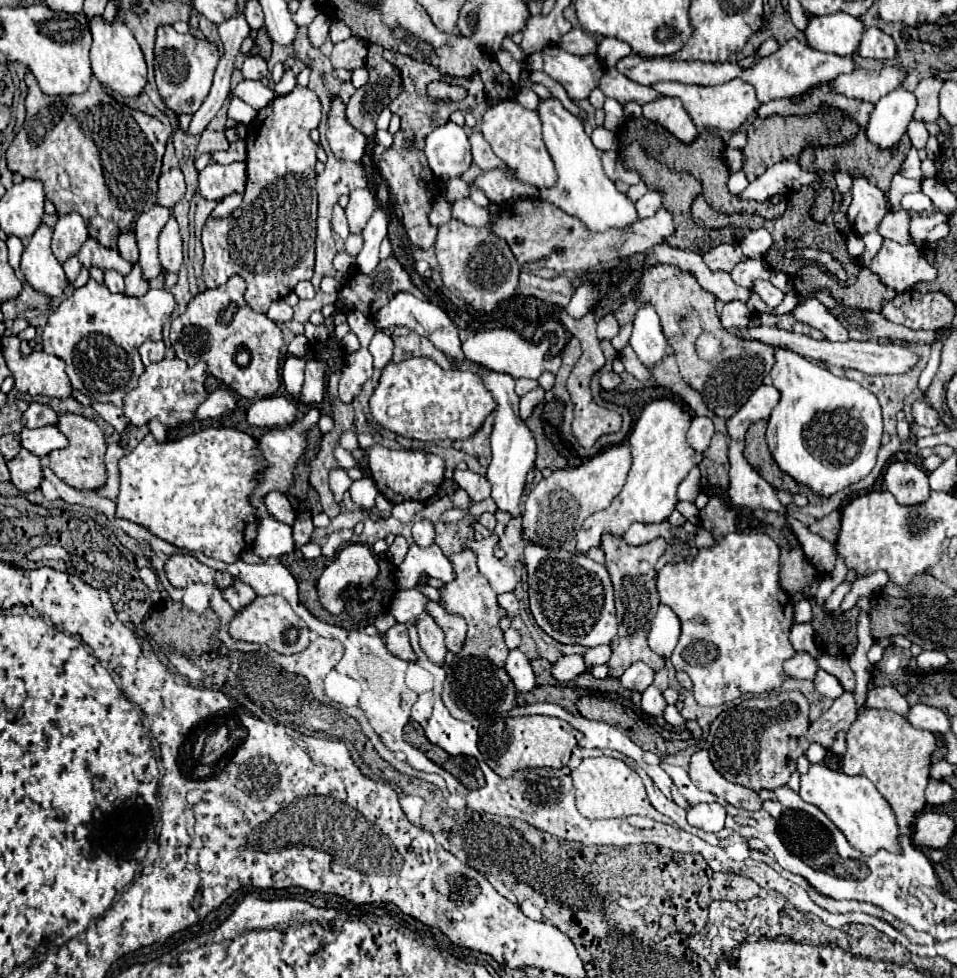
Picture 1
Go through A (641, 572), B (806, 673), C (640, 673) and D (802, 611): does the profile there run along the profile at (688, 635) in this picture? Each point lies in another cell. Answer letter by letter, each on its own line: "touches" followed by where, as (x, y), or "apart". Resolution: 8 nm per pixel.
A: touches (656, 587)
B: touches (782, 664)
C: apart
D: touches (792, 612)

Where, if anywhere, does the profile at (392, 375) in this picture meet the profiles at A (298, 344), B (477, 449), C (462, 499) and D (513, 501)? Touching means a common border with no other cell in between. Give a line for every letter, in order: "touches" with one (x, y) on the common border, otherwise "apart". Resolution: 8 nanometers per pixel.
A: apart
B: touches (475, 431)
C: apart
D: touches (489, 392)

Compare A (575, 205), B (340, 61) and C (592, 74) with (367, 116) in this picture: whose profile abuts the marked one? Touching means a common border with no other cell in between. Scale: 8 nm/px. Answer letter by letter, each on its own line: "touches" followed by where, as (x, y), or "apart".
A: apart
B: touches (366, 55)
C: apart

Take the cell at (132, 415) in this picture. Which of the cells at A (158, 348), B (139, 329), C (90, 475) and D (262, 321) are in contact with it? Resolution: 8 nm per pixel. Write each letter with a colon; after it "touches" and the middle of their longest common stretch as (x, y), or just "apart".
A: touches (154, 362)
B: touches (133, 387)
C: apart
D: touches (193, 365)

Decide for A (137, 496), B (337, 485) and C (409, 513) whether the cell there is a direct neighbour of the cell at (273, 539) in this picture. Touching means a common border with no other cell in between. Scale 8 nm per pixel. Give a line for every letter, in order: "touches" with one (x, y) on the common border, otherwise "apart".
A: touches (256, 533)
B: apart
C: apart

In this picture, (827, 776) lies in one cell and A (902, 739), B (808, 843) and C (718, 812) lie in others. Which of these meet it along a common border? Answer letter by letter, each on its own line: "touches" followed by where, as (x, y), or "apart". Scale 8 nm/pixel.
A: touches (870, 781)
B: touches (802, 798)
C: apart

